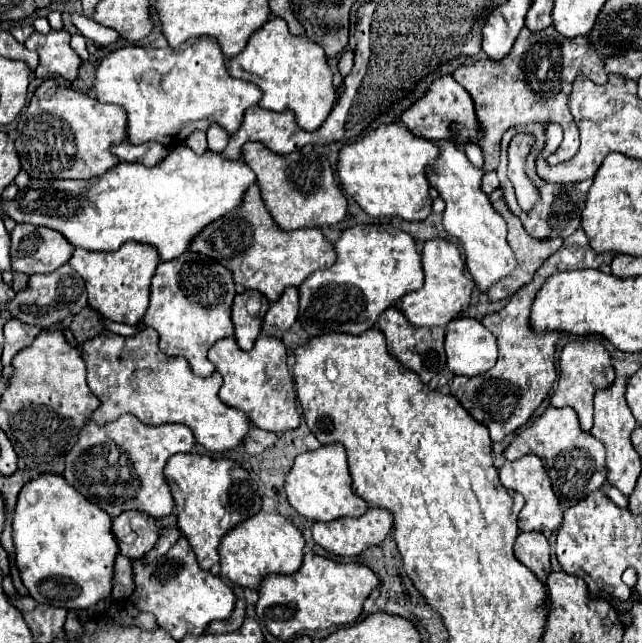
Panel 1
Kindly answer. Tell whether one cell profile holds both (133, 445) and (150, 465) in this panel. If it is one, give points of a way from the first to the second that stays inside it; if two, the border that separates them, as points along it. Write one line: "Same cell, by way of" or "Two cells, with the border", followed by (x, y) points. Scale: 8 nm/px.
Same cell, by way of (141, 454)

